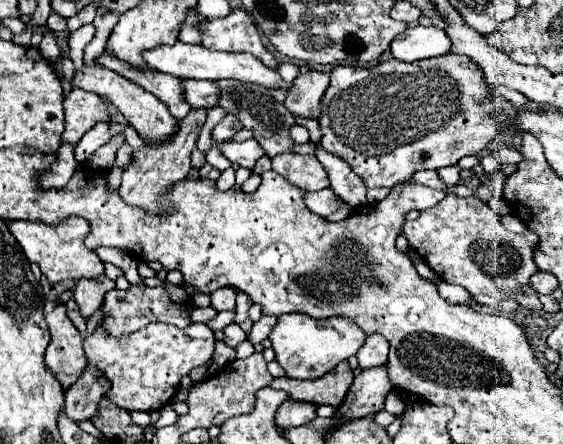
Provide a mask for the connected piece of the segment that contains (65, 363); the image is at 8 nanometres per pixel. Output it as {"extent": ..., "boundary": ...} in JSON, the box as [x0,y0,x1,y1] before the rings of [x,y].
{"extent":[45,304,87,388],"boundary":[[[57,304],[49,314],[45,314],[47,328],[51,332],[51,342],[45,350],[45,366],[61,382],[63,388],[71,386],[87,366],[83,354],[83,338],[73,322],[65,314],[65,304]]]}

